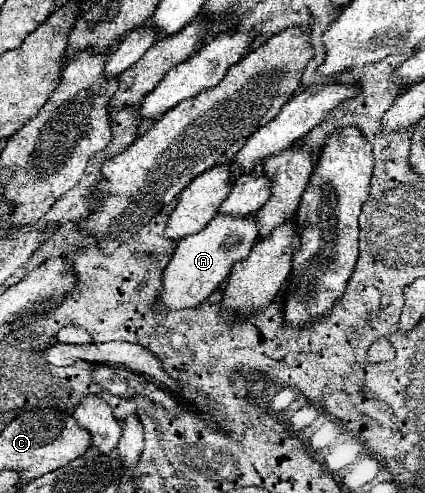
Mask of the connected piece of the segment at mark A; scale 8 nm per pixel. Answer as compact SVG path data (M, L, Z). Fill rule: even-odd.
M217 213L205 229L199 233L187 235L185 239L177 241L177 249L171 257L171 263L167 265L163 273L163 289L161 289L161 305L167 309L183 309L183 307L197 307L201 301L205 301L215 289L221 287L221 283L231 273L233 265L247 257L247 251L251 251L251 245L257 239L257 225L253 213L249 215L225 215Z

